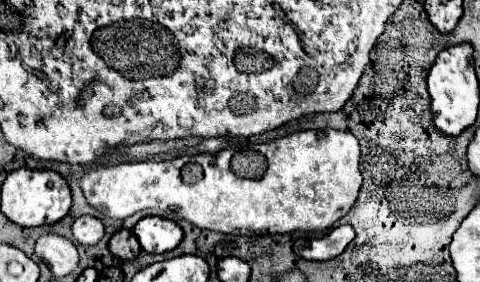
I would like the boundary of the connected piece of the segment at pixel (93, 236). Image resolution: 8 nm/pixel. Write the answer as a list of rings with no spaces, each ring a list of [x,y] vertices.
[[[79,216],[73,226],[73,236],[77,238],[79,244],[85,244],[85,246],[91,246],[91,244],[97,244],[105,230],[103,230],[103,224],[99,218],[93,218],[93,216]]]

